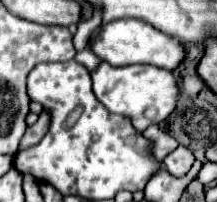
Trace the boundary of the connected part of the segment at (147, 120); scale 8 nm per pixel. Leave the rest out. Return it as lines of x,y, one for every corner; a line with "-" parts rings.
101,62
91,72
91,82
93,82
93,94
97,96
97,100
109,112
131,118
139,132
143,132
149,124
163,122
175,110
175,100
179,96
179,86
173,74
169,70
155,68
155,66
129,64
129,66
115,68
111,64

